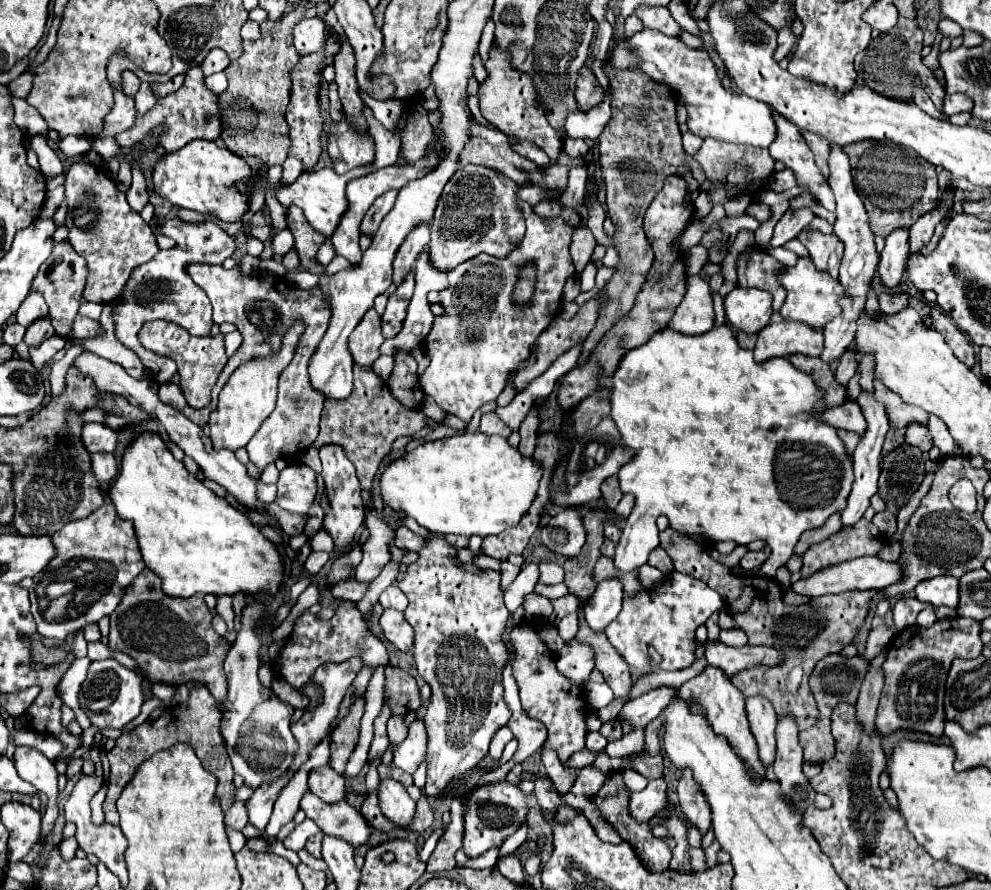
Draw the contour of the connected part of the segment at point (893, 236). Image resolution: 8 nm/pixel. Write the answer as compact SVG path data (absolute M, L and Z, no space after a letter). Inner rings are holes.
M898 226L894 232L890 232L886 238L886 246L880 254L880 280L888 288L896 286L902 278L906 258L910 252L908 230L910 226Z

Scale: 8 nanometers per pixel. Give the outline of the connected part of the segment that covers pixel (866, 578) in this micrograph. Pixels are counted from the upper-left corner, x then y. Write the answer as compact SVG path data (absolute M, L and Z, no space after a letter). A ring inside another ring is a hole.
M860 556L858 560L846 560L842 564L832 564L830 568L822 568L822 572L814 572L814 576L800 578L792 584L792 590L804 596L824 596L824 594L842 594L848 590L880 590L894 582L898 582L902 570L896 562L884 562L876 556Z

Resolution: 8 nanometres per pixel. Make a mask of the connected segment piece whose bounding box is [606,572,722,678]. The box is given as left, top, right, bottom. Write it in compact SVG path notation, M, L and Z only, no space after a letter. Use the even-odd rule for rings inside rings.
M670 572L660 588L644 590L638 596L624 596L622 612L614 622L608 624L606 636L612 646L630 664L632 676L644 676L654 670L680 670L694 662L694 632L714 612L722 608L722 598L704 582L690 578L682 572ZM646 646L654 646L662 656L662 662L650 664Z

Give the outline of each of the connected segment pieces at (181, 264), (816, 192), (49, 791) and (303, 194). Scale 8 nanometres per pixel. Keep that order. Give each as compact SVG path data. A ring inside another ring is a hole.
M170 218L162 224L156 224L156 230L168 238L174 238L176 246L170 250L158 252L158 256L154 256L154 260L134 268L134 272L130 274L130 280L126 282L126 288L122 290L122 296L118 296L118 300L112 300L108 306L112 308L112 322L114 322L116 338L142 360L150 378L154 378L158 384L168 384L172 380L172 376L176 374L174 360L146 350L138 340L138 330L148 320L162 318L162 320L178 322L176 320L178 312L180 312L178 308L184 308L184 322L182 322L184 328L192 336L210 336L210 330L214 326L210 300L208 300L206 292L202 292L202 288L198 288L198 284L194 284L190 280L186 266L194 264L194 262L220 264L234 254L236 246L234 246L234 240L214 222L190 224L190 222L182 222L180 218Z
M772 110L774 122L776 122L776 138L768 146L770 156L774 160L784 162L790 170L794 170L800 186L810 186L810 194L820 200L820 204L834 212L834 194L830 192L828 182L822 178L820 170L814 164L814 154L810 152L808 144L802 138L802 132L796 124L790 124L784 116L778 116Z
M16 746L14 752L14 760L16 760L16 770L18 776L30 784L34 784L40 792L44 792L48 796L48 804L42 816L42 838L46 834L52 832L54 820L58 816L58 806L56 806L56 798L58 798L58 772L54 768L54 762L50 762L40 750L36 748L28 748L28 746Z
M361 166L352 169L344 176L336 174L332 168L320 168L320 170L312 170L312 172L302 172L298 176L298 180L294 180L294 184L278 182L274 186L274 194L276 194L278 202L284 208L290 208L290 204L296 204L298 208L302 208L302 212L306 214L306 218L308 218L308 222L312 224L314 230L322 232L324 236L332 236L336 226L338 226L340 216L344 214L344 210L348 206L348 200L346 200L346 184L348 184L348 180L369 174L368 170L370 170L370 166Z

